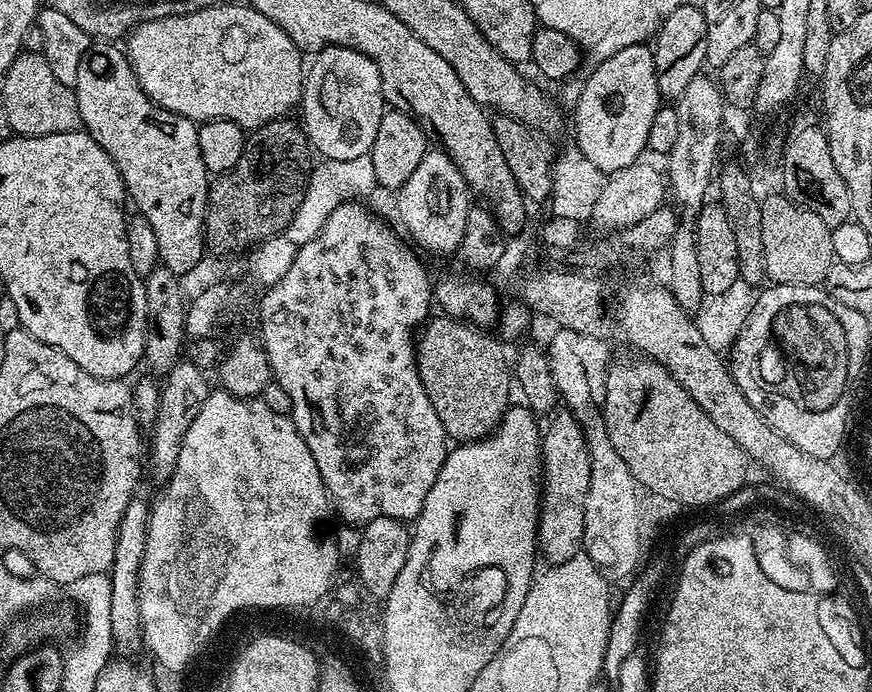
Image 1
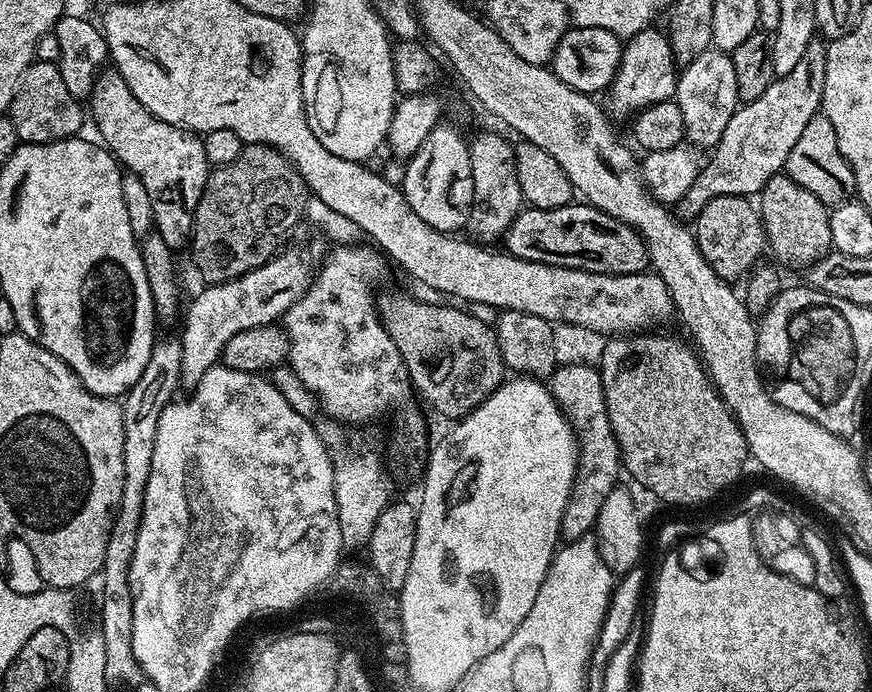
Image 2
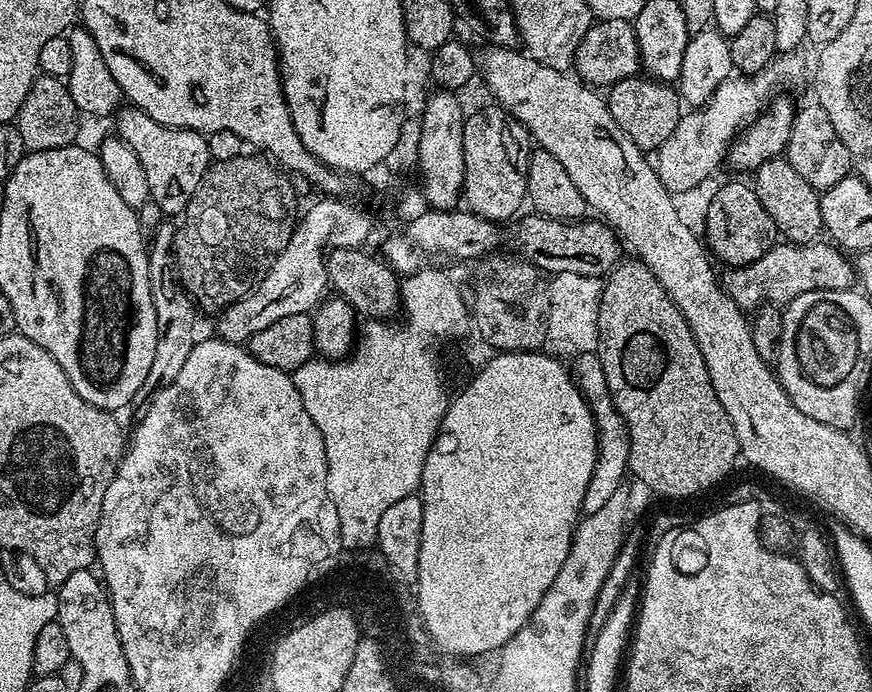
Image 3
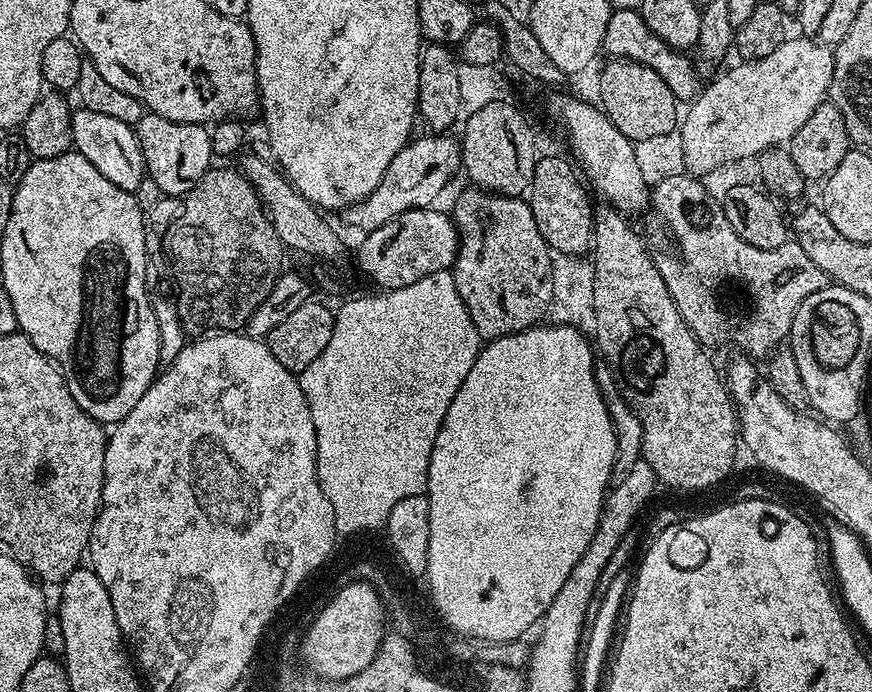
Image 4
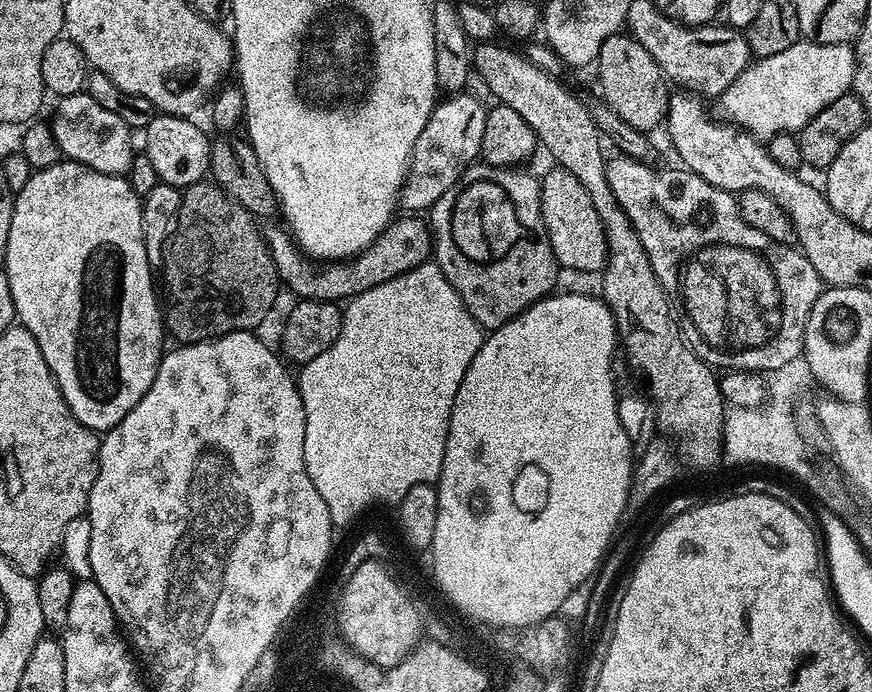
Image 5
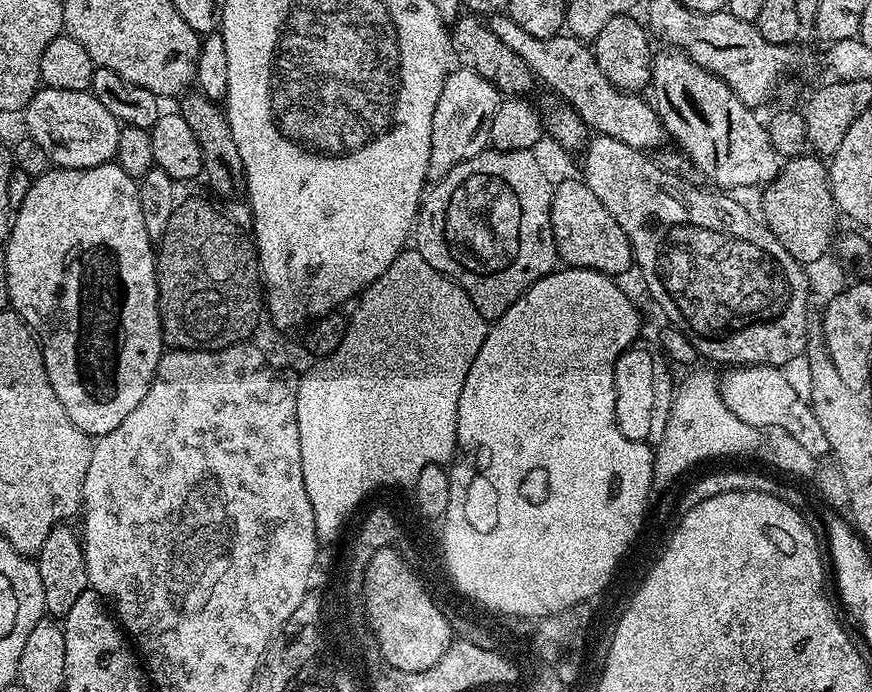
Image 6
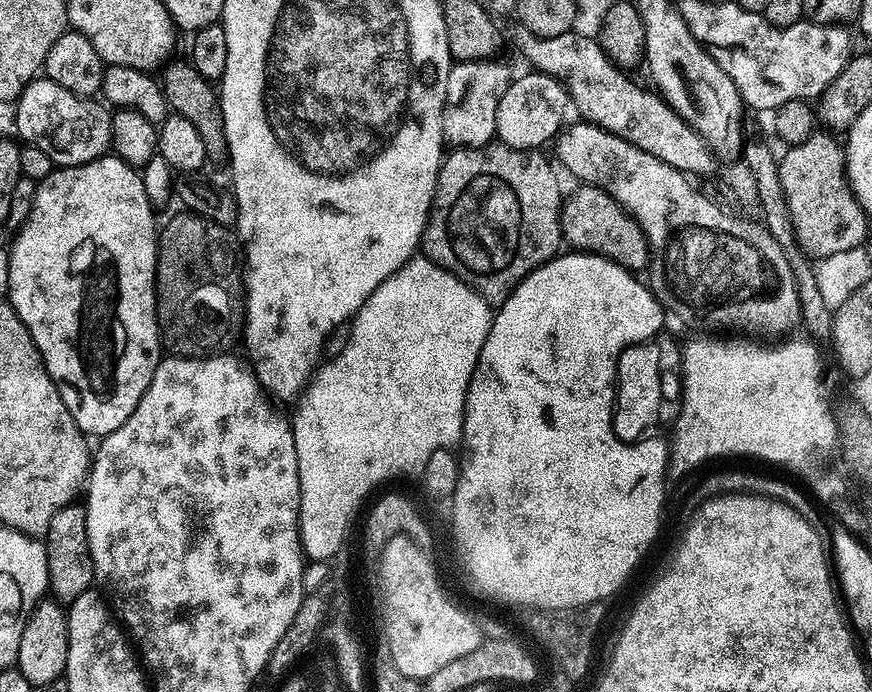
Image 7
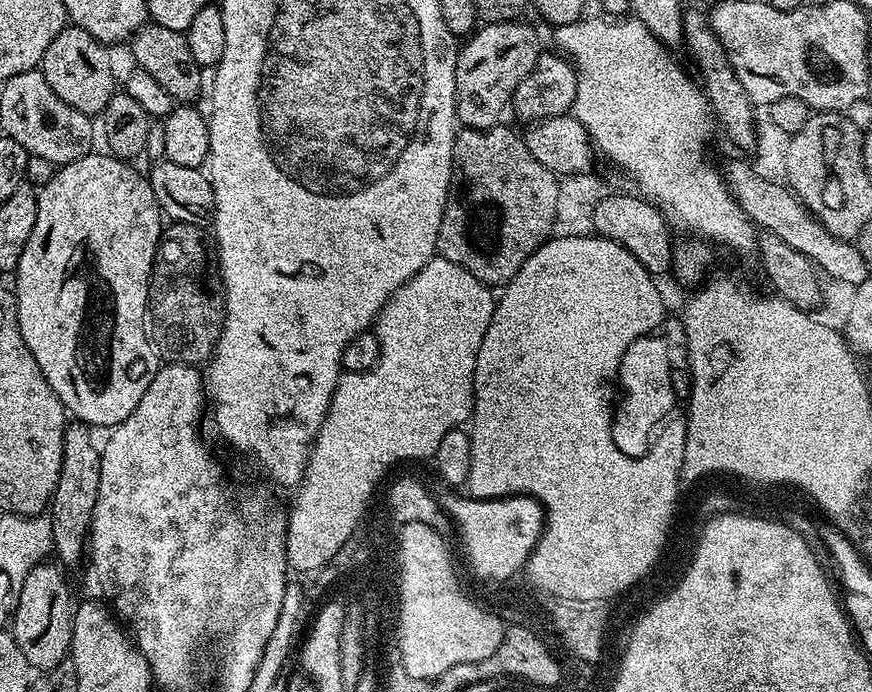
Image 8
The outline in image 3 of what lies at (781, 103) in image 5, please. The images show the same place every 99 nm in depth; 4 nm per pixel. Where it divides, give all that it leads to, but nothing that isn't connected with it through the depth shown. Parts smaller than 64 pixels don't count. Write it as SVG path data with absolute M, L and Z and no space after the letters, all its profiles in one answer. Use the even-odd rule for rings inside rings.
M780 54L754 76L733 75L718 86L713 98L702 110L683 113L670 138L655 153L654 167L669 192L679 194L696 188L716 167L725 163L728 149L738 133L747 128L773 99L792 88L804 76L804 60L800 54Z

